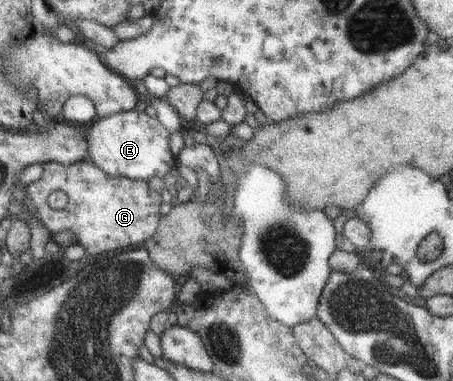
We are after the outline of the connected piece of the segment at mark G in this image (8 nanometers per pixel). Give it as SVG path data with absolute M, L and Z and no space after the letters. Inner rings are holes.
M83 159L67 166L55 161L42 165L39 179L22 187L25 201L49 233L71 230L77 244L84 248L85 254L99 254L115 248L139 244L155 234L161 214L162 204L158 192L149 189L146 180L133 180L124 176L107 176L97 168L93 161ZM60 190L68 197L63 209L51 209L46 204L47 196Z

